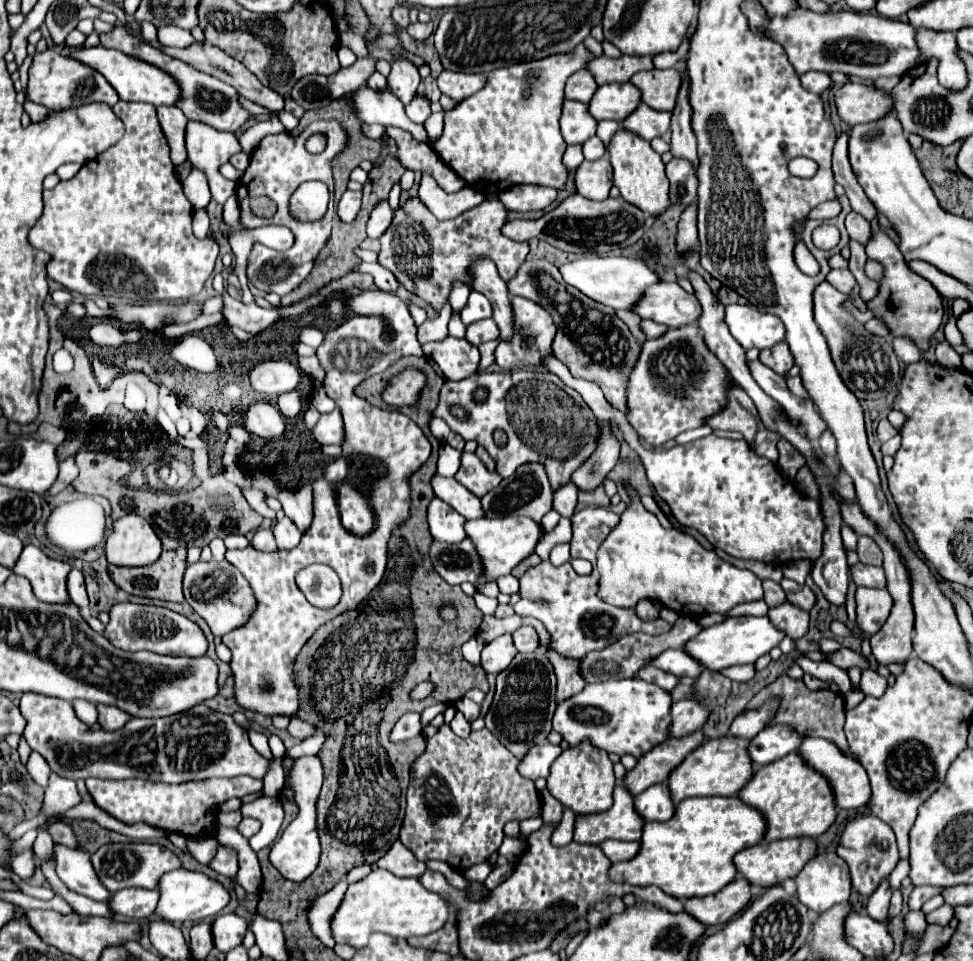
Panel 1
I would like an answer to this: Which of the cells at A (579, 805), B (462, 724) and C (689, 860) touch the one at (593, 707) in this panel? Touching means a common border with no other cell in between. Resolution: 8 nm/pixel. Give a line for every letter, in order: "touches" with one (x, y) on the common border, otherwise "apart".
A: touches (592, 744)
B: apart
C: apart

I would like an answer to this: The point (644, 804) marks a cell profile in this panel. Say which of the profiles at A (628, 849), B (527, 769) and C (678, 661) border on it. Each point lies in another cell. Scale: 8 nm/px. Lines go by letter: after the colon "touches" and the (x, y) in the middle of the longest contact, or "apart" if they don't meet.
A: apart
B: apart
C: apart

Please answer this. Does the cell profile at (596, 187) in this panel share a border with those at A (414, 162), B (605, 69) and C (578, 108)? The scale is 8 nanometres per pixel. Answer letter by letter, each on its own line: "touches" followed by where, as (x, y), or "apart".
A: apart
B: apart
C: apart

